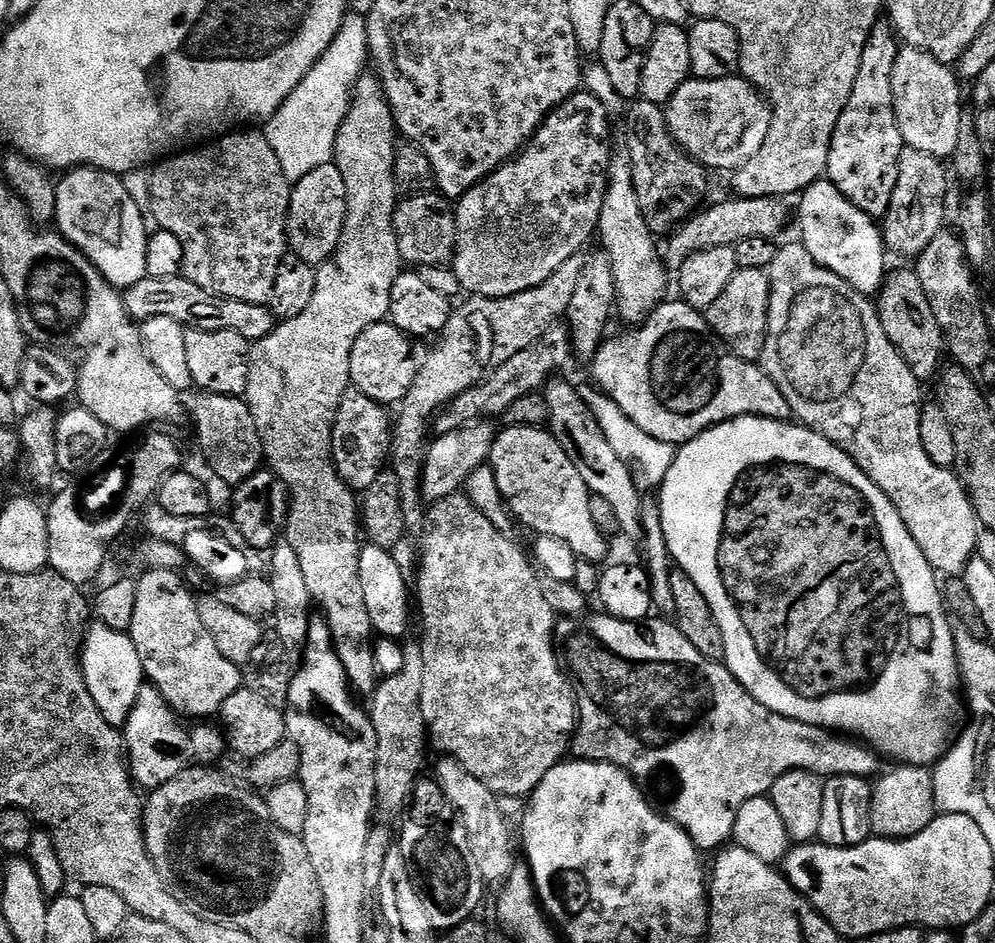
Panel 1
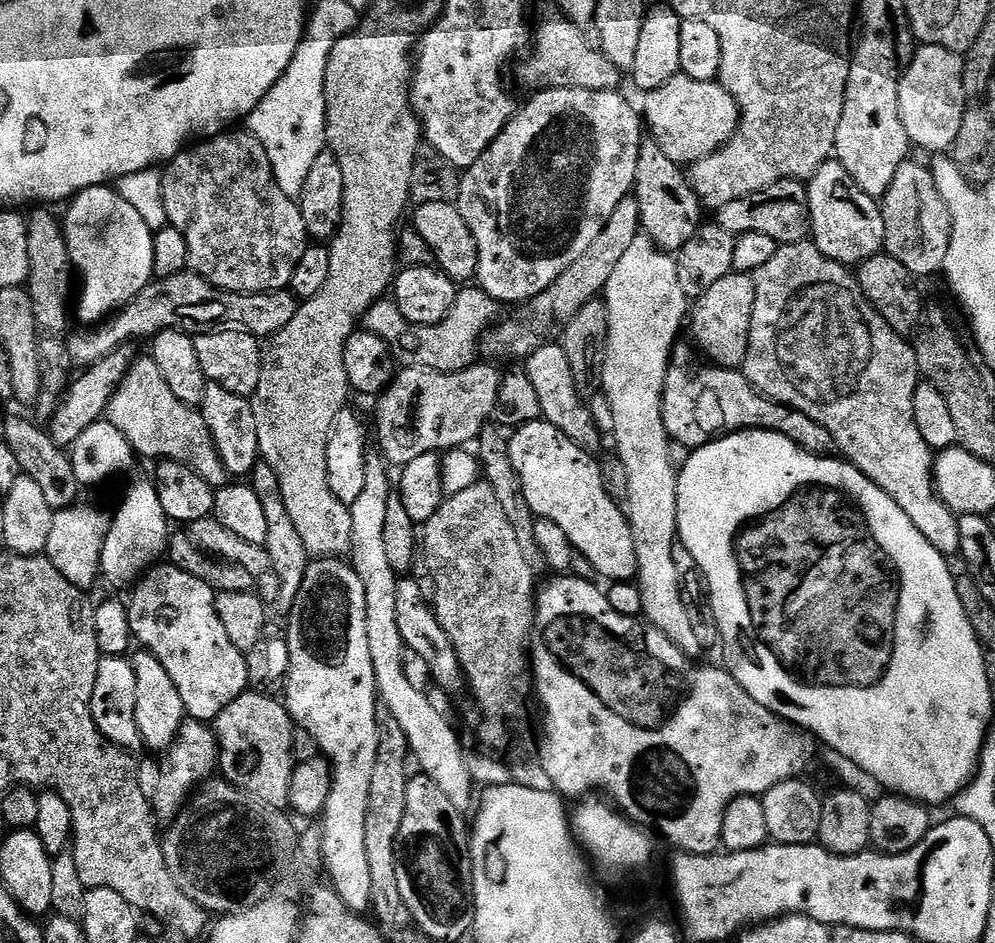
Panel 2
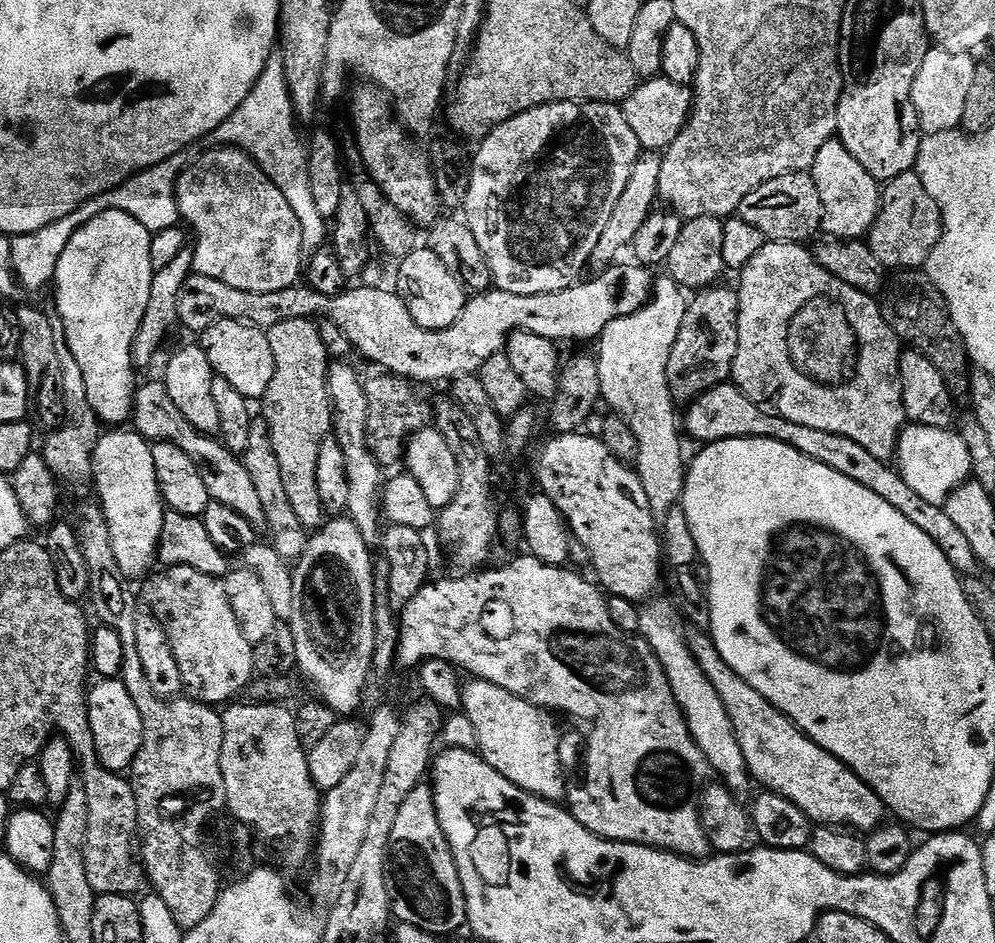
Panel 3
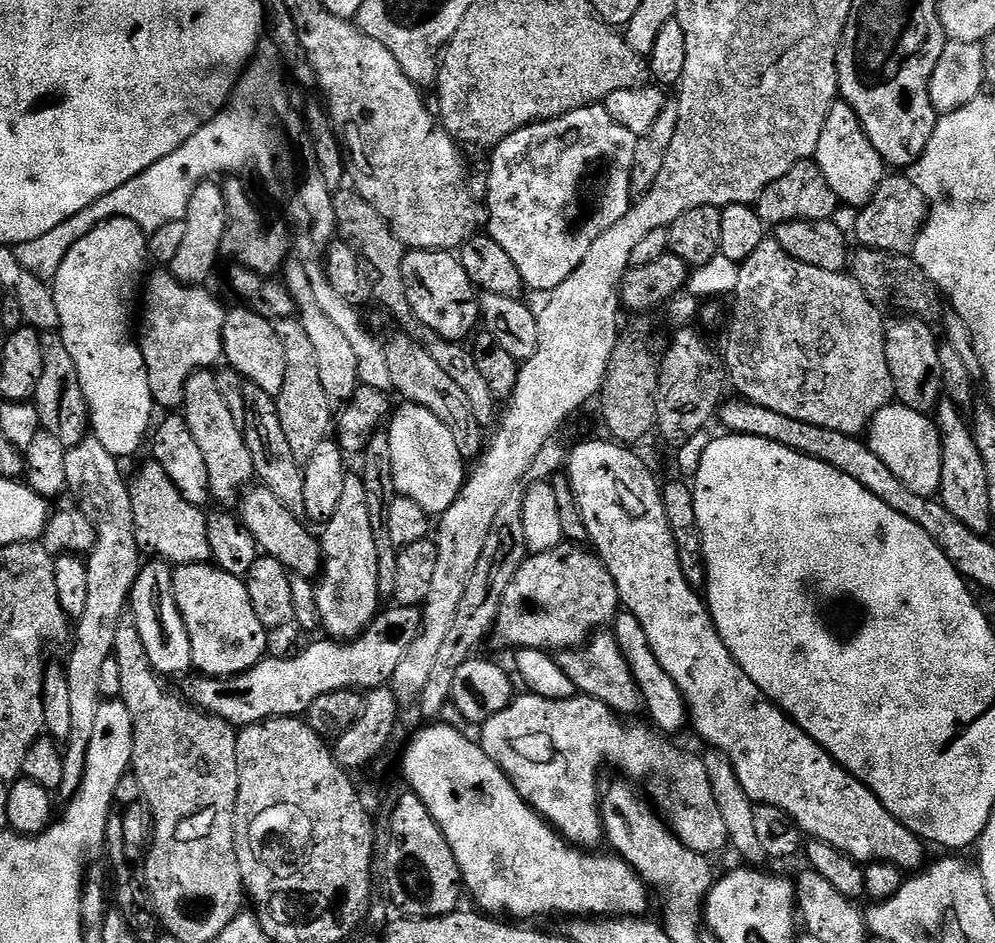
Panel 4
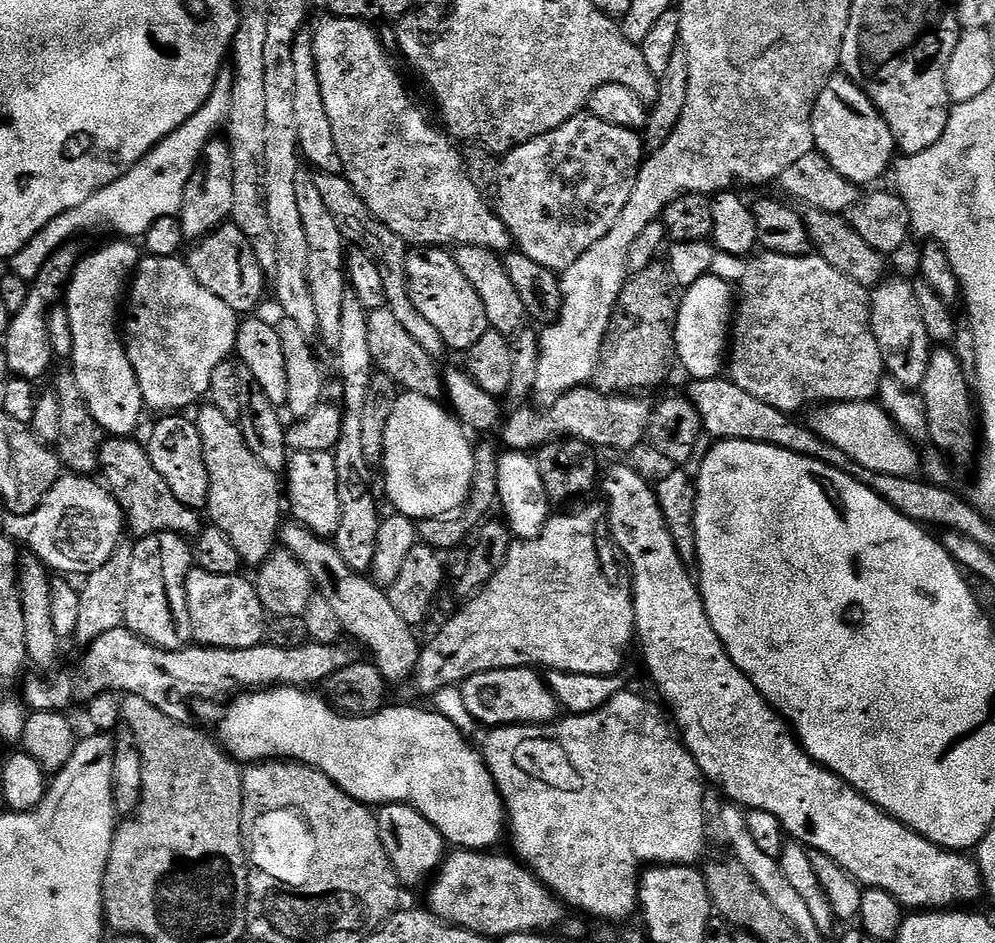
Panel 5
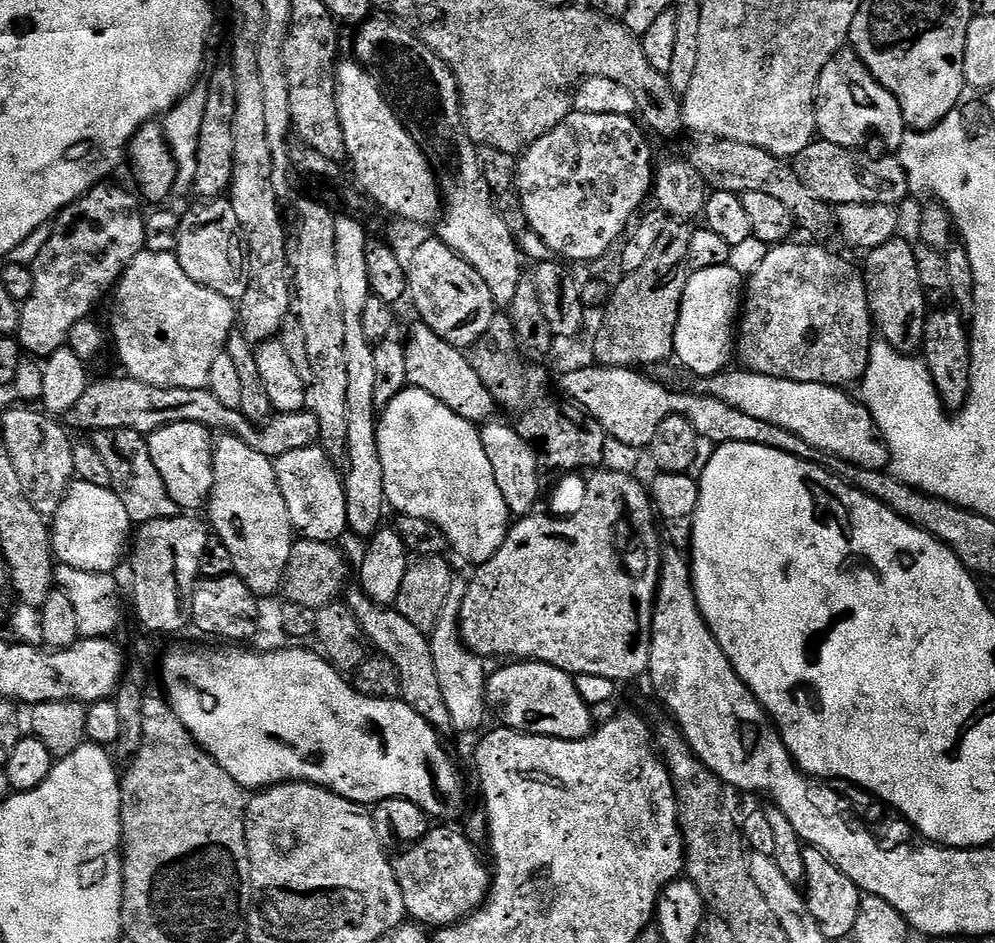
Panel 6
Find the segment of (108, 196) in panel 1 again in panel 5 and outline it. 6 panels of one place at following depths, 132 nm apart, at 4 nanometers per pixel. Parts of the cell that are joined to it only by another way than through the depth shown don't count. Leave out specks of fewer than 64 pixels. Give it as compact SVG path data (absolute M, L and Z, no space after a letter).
M116 238L113 244L104 244L97 252L90 253L85 260L83 257L77 263L76 269L72 271L72 278L68 281L66 289L68 325L72 330L70 375L76 380L80 397L88 403L90 414L109 437L131 437L135 433L132 431L140 424L140 415L146 412L144 395L138 386L138 378L128 357L125 337L122 335L122 301L125 299L126 289L129 287L136 267L142 259L141 249L137 245L136 249L132 244L135 243L124 238Z

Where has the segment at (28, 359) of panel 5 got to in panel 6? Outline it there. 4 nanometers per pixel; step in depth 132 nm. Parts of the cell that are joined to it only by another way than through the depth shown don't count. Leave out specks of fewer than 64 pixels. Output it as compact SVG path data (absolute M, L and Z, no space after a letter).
M101 182L88 189L72 204L68 204L55 217L51 225L50 242L42 246L42 254L30 265L34 274L34 294L20 306L20 347L29 357L47 358L68 343L70 330L78 322L89 319L104 295L111 293L120 282L120 277L134 262L139 252L145 251L145 213L140 213L140 204L124 188L113 182Z

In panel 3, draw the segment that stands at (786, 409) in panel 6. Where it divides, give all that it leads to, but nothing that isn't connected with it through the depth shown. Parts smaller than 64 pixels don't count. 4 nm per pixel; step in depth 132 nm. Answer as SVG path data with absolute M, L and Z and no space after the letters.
M909 423L901 432L900 441L896 443L894 464L914 494L926 498L926 502L941 506L954 494L954 490L967 484L973 475L970 452L959 431L951 427L935 429L932 426Z

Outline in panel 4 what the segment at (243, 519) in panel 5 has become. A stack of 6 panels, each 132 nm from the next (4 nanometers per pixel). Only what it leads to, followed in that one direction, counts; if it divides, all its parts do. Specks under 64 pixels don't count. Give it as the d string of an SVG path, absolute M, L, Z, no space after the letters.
M205 370L195 372L184 387L182 415L190 434L194 434L194 443L202 450L202 458L208 471L208 488L212 491L212 500L220 506L232 506L239 501L242 493L253 483L256 471L246 446L246 438L241 424L234 422L230 406L218 390L216 372Z

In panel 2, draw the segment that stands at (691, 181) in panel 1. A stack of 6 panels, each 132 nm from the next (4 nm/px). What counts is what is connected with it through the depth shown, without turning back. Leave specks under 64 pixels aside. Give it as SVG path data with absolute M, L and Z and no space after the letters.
M651 138L645 139L640 146L634 195L640 207L640 227L643 235L662 252L675 254L682 250L682 246L686 246L686 242L690 242L690 238L694 238L696 231L702 227L702 205L694 194L685 169L670 162L670 158L662 154L656 141Z

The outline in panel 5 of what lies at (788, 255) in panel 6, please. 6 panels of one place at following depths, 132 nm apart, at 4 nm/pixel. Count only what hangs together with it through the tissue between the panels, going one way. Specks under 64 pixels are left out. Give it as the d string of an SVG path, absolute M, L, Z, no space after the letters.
M765 251L755 255L748 263L746 274L738 284L738 305L734 312L732 327L732 349L728 360L728 376L740 389L753 394L760 401L766 402L775 409L794 414L798 412L808 398L810 403L836 403L838 401L858 401L873 399L879 391L880 381L884 378L884 359L874 337L871 315L871 295L869 289L854 282L848 275L830 265L818 254L802 256L780 255L777 252Z

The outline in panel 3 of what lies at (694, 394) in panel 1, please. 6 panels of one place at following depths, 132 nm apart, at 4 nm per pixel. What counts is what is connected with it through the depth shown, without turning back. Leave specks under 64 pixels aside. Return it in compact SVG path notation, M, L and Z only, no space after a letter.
M732 382L719 384L717 388L711 388L710 391L704 392L697 400L693 400L691 404L687 405L686 412L688 412L687 435L689 432L694 439L704 440L700 442L705 445L717 444L719 440L747 440L749 438L777 440L806 454L806 458L814 458L814 462L822 462L822 466L830 466L830 470L838 470L838 474L846 474L846 478L854 478L854 482L858 482L858 486L866 486L866 490L874 490L874 494L878 494L878 498L890 502L890 506L894 506L894 510L898 510L898 514L904 515L909 522L914 522L914 526L918 526L918 530L922 530L922 534L934 538L934 546L938 546L938 550L942 550L942 554L946 554L946 562L950 562L950 566L954 566L956 572L972 574L977 571L978 565L974 558L974 550L970 550L970 541L963 536L962 530L958 530L958 526L950 519L950 514L946 514L944 507L926 502L926 498L914 494L914 490L910 490L910 486L906 486L906 478L902 478L899 471L889 461L874 458L874 454L870 454L870 450L858 446L858 442L853 442L851 438L842 438L842 434L826 434L826 430L813 430L810 426L798 426L798 422L790 422L786 418L776 415L775 411L765 410L759 403L748 398L742 390L736 388Z

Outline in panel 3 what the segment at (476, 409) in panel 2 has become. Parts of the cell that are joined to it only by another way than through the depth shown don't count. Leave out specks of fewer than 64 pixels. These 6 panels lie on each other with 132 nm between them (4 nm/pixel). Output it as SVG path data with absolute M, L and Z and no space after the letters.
M379 374L365 383L368 403L368 445L374 458L385 469L392 470L406 456L408 441L422 429L429 427L434 408L424 401L421 390L413 381L398 375Z

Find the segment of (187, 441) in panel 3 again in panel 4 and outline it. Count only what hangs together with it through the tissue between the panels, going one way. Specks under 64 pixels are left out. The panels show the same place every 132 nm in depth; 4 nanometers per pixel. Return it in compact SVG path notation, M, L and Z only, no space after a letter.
M249 487L238 501L238 515L246 530L254 534L257 549L263 555L278 558L278 562L282 562L282 566L287 568L292 576L312 578L321 571L322 553L317 533L315 536L307 528L309 525L297 513L286 510L286 506L282 506L282 502L278 502L278 498L274 498L274 494L270 494L268 488Z

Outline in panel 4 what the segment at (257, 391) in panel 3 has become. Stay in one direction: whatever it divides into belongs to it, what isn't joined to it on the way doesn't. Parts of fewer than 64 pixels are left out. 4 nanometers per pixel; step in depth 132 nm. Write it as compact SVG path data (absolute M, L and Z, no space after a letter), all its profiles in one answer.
M247 306L239 307L233 312L231 309L224 318L223 359L227 367L233 368L247 383L277 397L282 390L282 382L286 382L286 350L282 350L282 342L278 342L275 323L266 316L259 316Z

